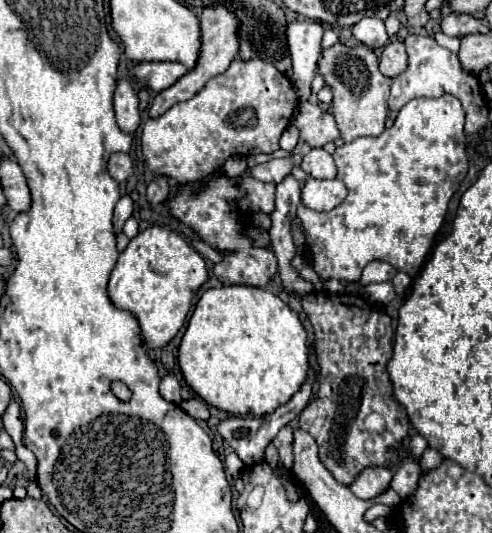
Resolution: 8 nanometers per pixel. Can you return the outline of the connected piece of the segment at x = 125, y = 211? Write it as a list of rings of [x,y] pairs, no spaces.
[[[122,196],[114,210],[114,232],[116,234],[122,232],[122,226],[130,216],[132,216],[132,200],[130,200],[130,196]]]

